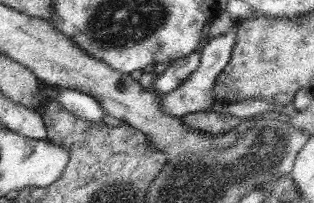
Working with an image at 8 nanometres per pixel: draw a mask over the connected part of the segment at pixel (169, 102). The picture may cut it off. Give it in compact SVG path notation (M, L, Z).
M234 20L230 30L216 38L206 39L198 50L199 62L196 69L174 91L160 95L160 111L170 117L182 118L184 115L205 112L215 103L212 86L216 76L224 69L229 60L235 31L240 20Z

